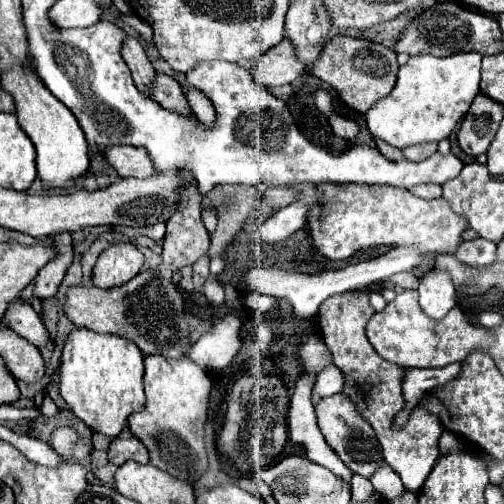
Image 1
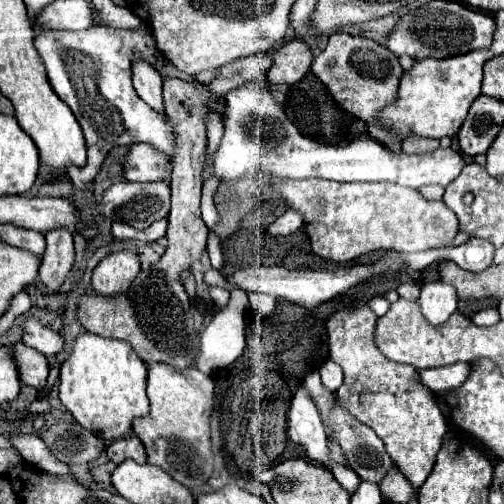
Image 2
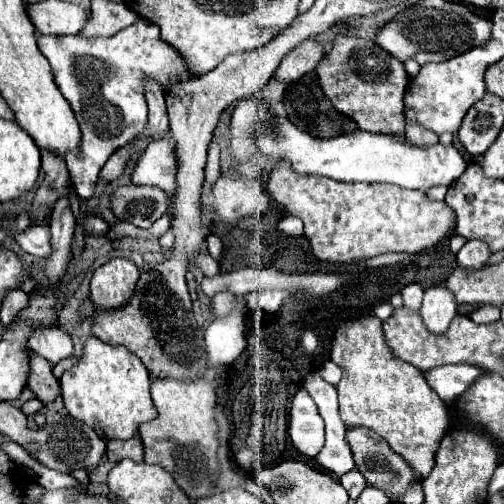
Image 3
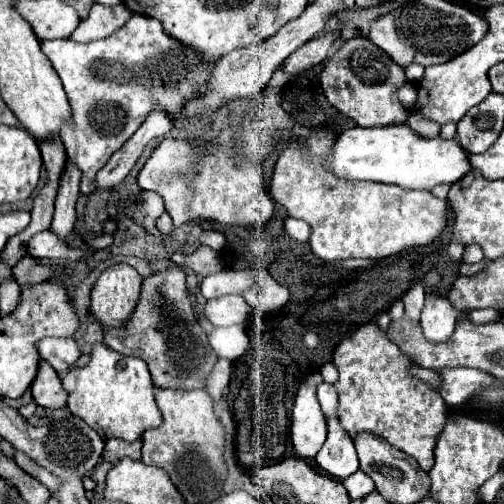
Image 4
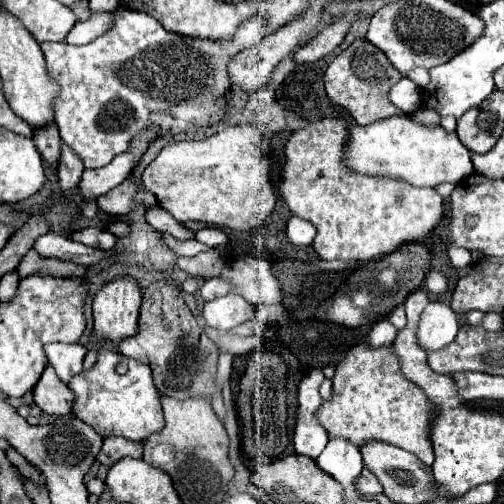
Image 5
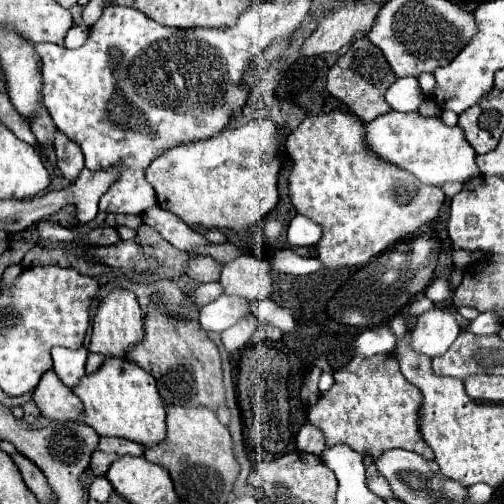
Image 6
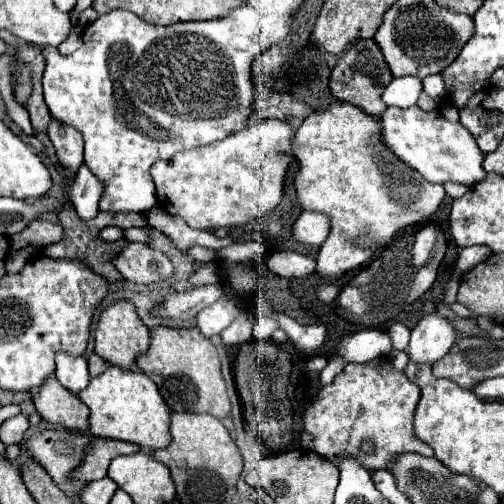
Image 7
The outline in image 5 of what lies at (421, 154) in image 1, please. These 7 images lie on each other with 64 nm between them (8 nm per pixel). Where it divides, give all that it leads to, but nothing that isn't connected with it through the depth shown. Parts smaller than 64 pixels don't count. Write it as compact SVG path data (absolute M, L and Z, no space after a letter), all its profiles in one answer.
M420 108L412 114L412 118L424 126L440 126L440 116L434 112L434 110L428 110L428 108Z

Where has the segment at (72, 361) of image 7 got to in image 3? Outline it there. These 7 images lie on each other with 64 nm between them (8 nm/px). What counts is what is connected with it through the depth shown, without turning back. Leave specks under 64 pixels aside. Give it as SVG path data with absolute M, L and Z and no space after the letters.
M36 328L36 334L28 338L28 348L44 356L50 364L56 364L62 358L72 356L72 338L60 328Z

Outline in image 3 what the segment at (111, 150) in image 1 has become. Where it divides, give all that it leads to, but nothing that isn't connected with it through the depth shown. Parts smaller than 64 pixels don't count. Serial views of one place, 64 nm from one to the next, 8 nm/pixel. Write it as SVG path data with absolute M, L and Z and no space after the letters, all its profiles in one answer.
M170 138L152 140L140 154L136 168L132 172L134 184L150 184L158 186L168 194L170 200L170 212L172 212L172 200L176 192L176 156L174 156L174 144Z

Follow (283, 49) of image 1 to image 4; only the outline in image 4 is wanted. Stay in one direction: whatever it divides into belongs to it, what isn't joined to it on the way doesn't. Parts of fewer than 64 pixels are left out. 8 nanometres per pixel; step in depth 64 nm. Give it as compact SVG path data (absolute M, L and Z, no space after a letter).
M324 34L324 36L308 40L308 44L302 44L296 52L292 52L292 56L288 56L288 60L284 60L282 70L288 76L298 76L300 72L310 70L316 64L324 62L334 38L336 38L336 34Z

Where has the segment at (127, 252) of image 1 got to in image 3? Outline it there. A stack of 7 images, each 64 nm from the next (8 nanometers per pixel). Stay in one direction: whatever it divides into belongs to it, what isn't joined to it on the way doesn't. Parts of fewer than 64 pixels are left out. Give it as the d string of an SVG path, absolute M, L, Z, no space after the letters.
M112 258L100 266L90 282L90 298L94 306L118 308L128 302L138 282L140 270L128 258Z

